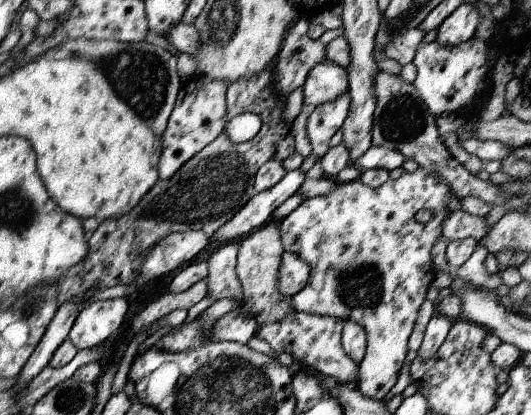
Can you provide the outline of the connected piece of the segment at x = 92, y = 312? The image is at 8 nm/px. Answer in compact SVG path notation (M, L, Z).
M130 298L97 300L82 308L69 333L69 340L77 350L102 345L125 329Z

